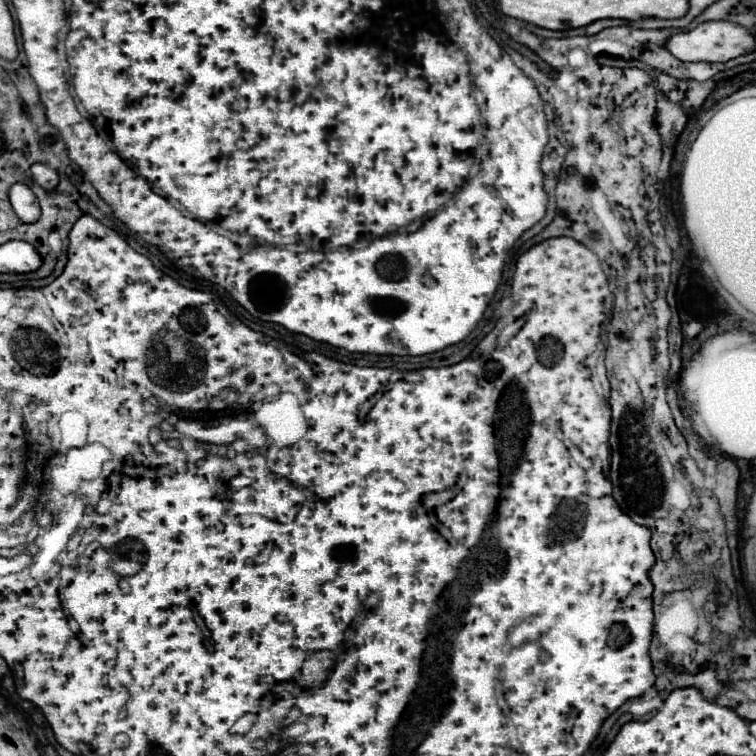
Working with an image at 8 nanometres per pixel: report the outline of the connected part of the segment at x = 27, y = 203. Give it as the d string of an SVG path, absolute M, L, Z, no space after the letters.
M13 184L11 192L9 192L9 200L11 206L15 210L15 214L19 216L19 220L23 222L37 222L41 216L41 208L37 202L37 196L33 194L33 190L25 184Z

